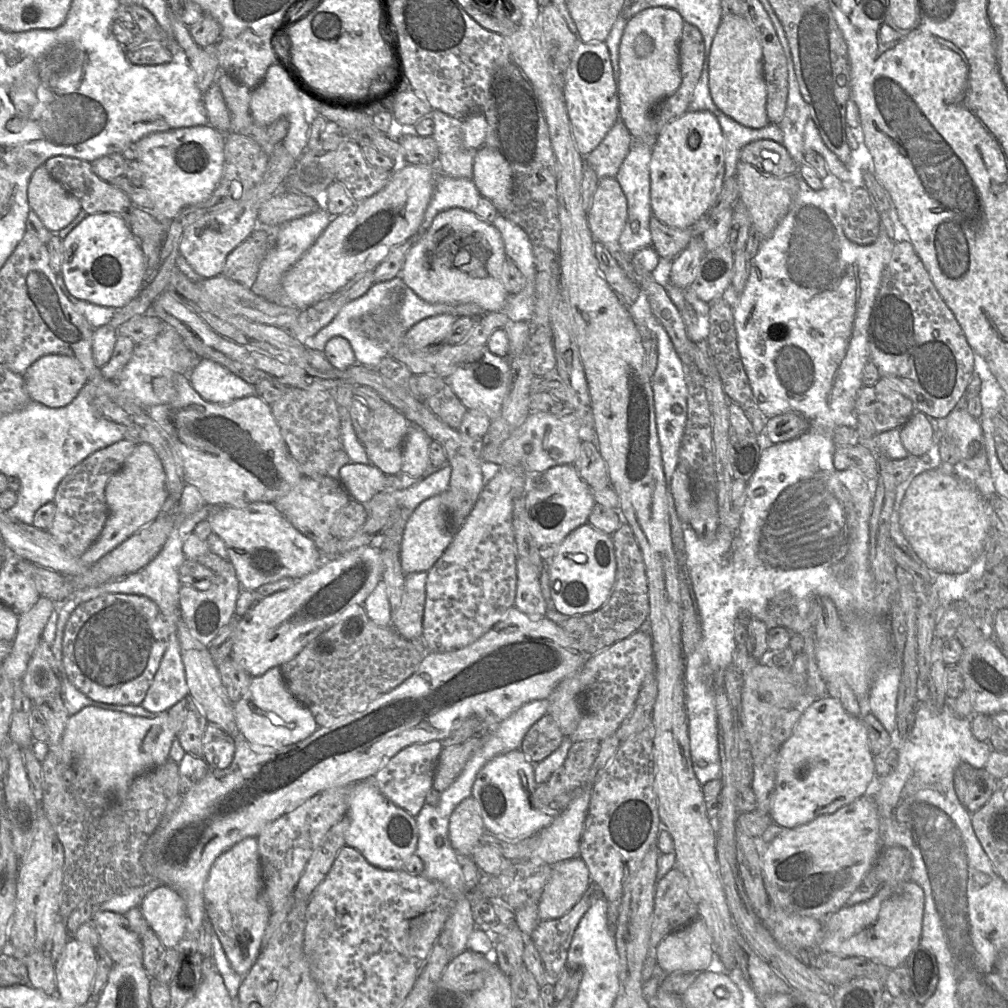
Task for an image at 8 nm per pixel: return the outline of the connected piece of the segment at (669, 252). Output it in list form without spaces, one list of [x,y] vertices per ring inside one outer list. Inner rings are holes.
[[[653,215],[649,221],[651,246],[661,258],[673,260],[688,246],[693,237],[692,230],[665,225]]]

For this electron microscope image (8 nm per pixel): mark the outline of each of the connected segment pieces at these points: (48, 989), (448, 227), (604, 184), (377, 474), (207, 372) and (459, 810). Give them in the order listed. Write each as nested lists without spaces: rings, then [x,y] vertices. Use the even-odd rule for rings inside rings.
[[[42,950],[30,953],[25,959],[29,984],[46,995],[51,995],[56,990],[55,962]]]
[[[450,208],[437,214],[430,227],[413,240],[397,277],[429,303],[473,302],[485,313],[502,311],[509,293],[501,281],[507,259],[499,231],[473,211]]]
[[[604,177],[599,180],[587,213],[587,220],[593,238],[607,249],[610,244],[619,241],[627,220],[627,201],[616,177]]]
[[[351,462],[340,469],[337,479],[351,500],[366,504],[374,495],[386,490],[388,477],[372,464]]]
[[[202,359],[189,378],[195,391],[213,403],[228,404],[255,395],[254,385],[210,359]]]
[[[469,797],[453,811],[449,822],[449,841],[460,857],[470,857],[486,833],[477,802]]]

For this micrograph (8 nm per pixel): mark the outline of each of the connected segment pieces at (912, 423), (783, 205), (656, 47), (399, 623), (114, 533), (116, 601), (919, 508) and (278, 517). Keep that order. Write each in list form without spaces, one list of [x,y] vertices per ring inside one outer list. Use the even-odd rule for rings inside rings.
[[[915,411],[900,428],[900,440],[910,455],[925,455],[934,443],[934,431],[926,415]]]
[[[739,161],[736,179],[740,193],[738,201],[742,201],[747,208],[751,216],[752,227],[761,235],[762,239],[769,237],[789,211],[798,192],[799,171],[798,174],[792,174],[788,177],[775,177],[760,171],[755,166]]]
[[[666,7],[645,9],[629,18],[626,22],[619,45],[619,119],[629,130],[636,142],[654,146],[659,132],[652,118],[654,107],[663,99],[675,93],[681,83],[679,68],[679,42],[684,21],[679,13]]]
[[[427,572],[406,576],[400,604],[391,611],[394,629],[407,639],[420,640],[422,636],[426,579]]]
[[[147,443],[137,444],[123,466],[108,480],[105,498],[108,516],[94,543],[79,557],[84,565],[93,565],[141,528],[154,521],[168,497],[166,472],[162,461]]]
[[[106,593],[78,605],[63,636],[63,666],[70,682],[93,701],[115,705],[141,705],[167,649],[169,628],[159,607],[148,597]]]
[[[940,467],[924,471],[912,480],[901,502],[899,513],[900,527],[910,547],[928,568],[938,573],[964,573],[985,549],[991,527],[991,508],[988,501],[974,484],[956,474],[947,474]]]
[[[273,503],[217,507],[206,520],[212,533],[225,543],[228,560],[242,589],[254,592],[260,586],[282,578],[298,580],[313,572],[323,561],[314,542],[297,530]]]

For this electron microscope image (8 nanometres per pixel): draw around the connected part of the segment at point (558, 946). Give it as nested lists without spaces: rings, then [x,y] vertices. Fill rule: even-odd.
[[[596,883],[590,884],[585,894],[564,916],[540,921],[528,936],[534,943],[548,980],[554,981],[566,967],[568,949],[580,920],[591,905],[602,898]]]

